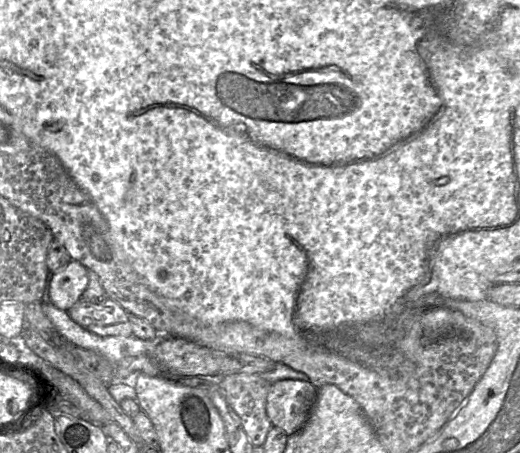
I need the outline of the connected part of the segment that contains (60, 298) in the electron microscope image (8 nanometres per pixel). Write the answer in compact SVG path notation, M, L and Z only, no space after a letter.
M72 259L64 270L55 273L52 278L49 291L50 303L67 312L81 299L88 283L88 269Z

